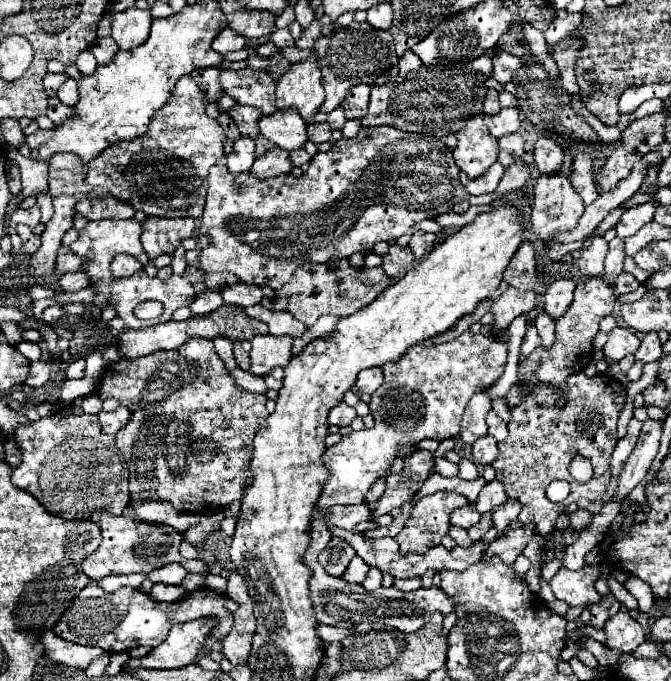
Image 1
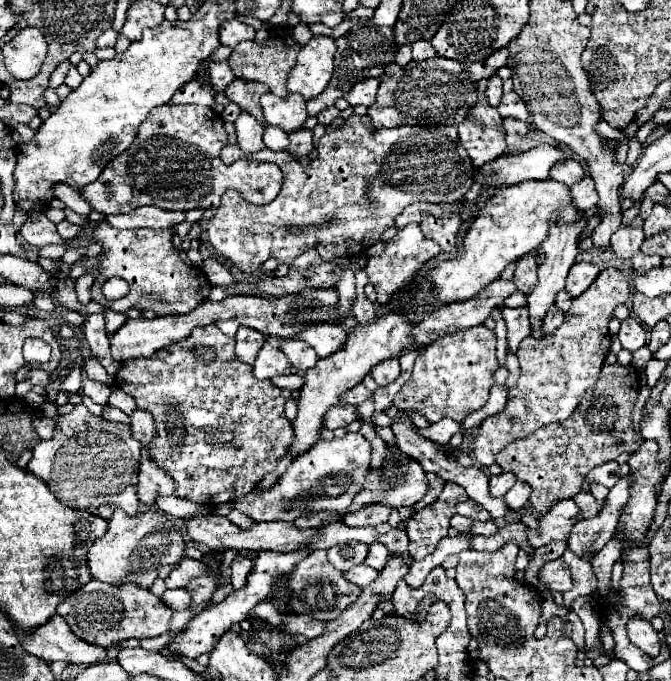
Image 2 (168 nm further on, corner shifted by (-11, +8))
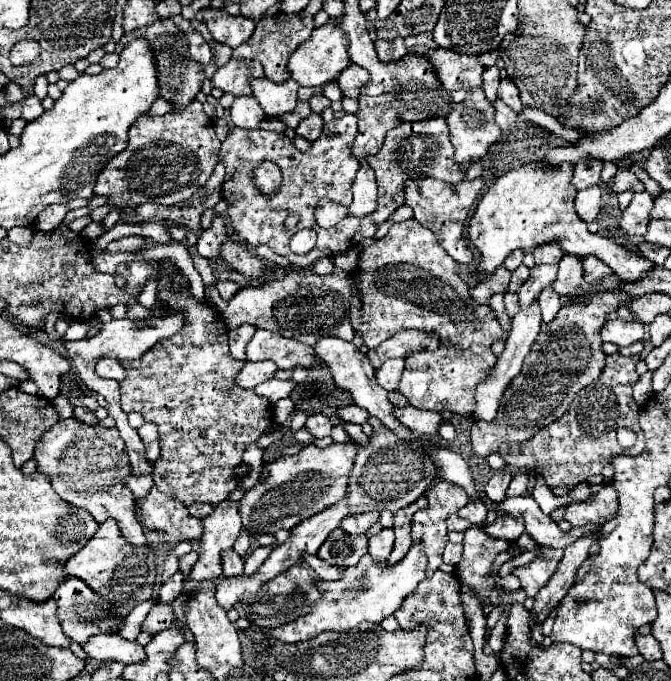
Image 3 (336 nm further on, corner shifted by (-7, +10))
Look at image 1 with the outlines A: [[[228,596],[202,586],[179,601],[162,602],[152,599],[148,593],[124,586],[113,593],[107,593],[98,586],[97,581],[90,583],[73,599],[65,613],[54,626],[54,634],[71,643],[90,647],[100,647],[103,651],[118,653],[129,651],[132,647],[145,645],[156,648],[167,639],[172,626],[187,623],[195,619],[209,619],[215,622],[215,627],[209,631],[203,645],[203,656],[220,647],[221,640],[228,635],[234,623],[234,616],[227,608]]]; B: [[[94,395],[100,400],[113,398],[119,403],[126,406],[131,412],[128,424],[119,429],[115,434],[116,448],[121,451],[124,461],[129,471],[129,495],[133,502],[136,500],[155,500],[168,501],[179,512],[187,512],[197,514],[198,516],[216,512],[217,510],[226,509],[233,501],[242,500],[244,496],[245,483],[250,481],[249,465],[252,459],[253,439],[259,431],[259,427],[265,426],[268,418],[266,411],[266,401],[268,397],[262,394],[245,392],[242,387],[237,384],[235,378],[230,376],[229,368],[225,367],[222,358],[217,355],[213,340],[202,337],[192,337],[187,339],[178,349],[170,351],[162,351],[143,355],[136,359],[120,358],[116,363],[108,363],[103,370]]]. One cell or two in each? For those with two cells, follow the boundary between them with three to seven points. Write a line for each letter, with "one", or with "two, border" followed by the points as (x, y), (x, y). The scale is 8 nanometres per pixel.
A: one
B: one

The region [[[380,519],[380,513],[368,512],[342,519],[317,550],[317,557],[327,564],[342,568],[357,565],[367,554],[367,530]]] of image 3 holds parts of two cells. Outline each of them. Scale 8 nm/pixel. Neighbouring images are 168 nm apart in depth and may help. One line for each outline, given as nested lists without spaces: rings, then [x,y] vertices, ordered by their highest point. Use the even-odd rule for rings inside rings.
[[[378,512],[360,513],[345,517],[337,527],[346,533],[350,533],[350,535],[367,535],[367,530],[379,519],[380,513]]]
[[[337,527],[321,544],[316,555],[329,565],[346,568],[357,565],[367,551],[368,535],[350,535]]]

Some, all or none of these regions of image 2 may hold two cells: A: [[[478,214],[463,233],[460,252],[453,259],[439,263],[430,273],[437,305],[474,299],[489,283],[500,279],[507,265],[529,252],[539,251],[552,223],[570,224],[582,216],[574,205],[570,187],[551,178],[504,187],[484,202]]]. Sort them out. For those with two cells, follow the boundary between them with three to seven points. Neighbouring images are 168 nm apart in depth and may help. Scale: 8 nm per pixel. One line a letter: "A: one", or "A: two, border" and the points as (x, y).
A: one

